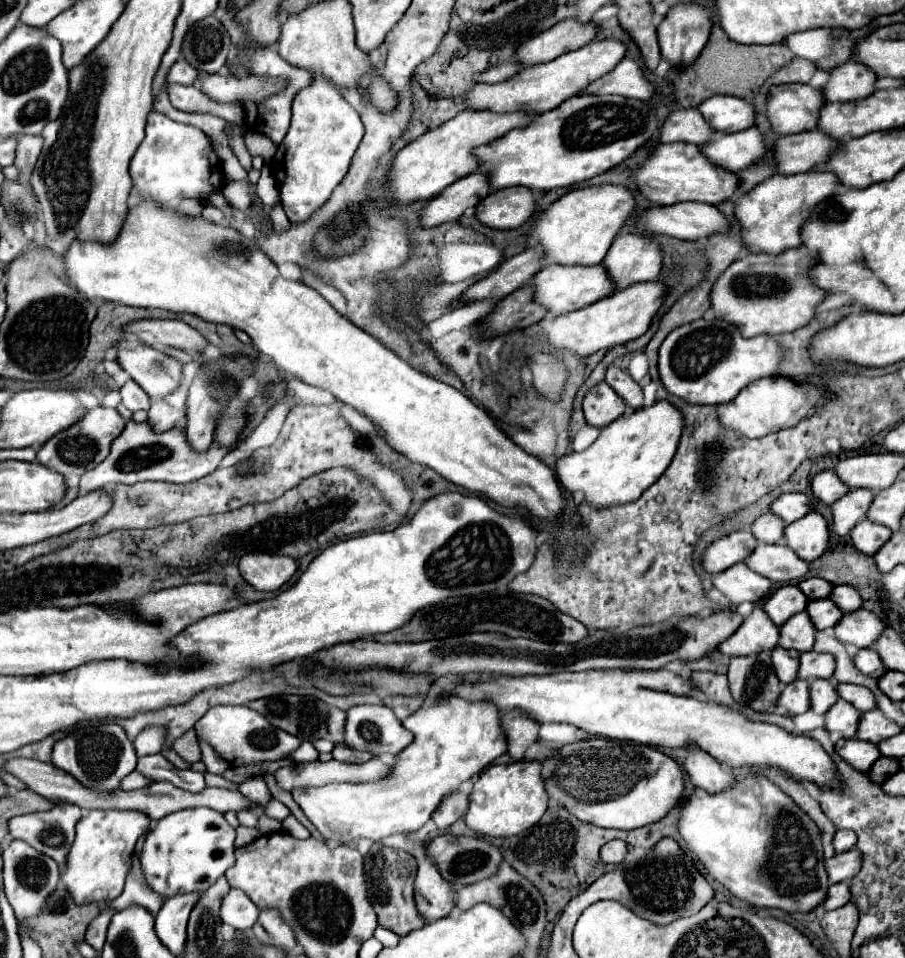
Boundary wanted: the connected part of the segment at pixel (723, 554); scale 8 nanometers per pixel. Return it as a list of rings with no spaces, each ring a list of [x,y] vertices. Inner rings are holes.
[[[745,530],[731,532],[707,546],[707,550],[703,552],[703,568],[709,574],[719,574],[733,564],[743,562],[753,552],[755,546],[757,540],[751,532]]]

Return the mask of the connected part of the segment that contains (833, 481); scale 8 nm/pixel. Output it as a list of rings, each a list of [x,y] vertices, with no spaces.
[[[825,470],[825,472],[819,472],[817,476],[813,476],[811,490],[813,490],[813,496],[827,506],[833,504],[835,500],[839,500],[839,496],[843,496],[845,492],[849,492],[849,488],[845,484],[841,484],[841,480],[835,476],[833,470]]]

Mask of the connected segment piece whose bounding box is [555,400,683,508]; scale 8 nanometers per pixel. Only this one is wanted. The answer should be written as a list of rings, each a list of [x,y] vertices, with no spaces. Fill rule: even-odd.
[[[665,400],[655,402],[649,408],[641,408],[641,410],[633,412],[631,416],[623,414],[619,420],[605,426],[601,430],[599,438],[587,450],[569,452],[569,454],[561,456],[557,460],[557,470],[555,470],[557,480],[569,494],[583,492],[583,502],[587,502],[593,508],[607,508],[607,506],[635,502],[671,464],[677,444],[679,444],[679,438],[681,438],[681,432],[683,432],[683,414]]]

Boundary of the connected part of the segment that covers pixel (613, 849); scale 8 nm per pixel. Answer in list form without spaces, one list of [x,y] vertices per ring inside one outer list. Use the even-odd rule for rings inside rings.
[[[611,840],[611,842],[607,842],[601,848],[601,860],[605,864],[619,864],[619,862],[623,862],[625,854],[627,854],[627,842],[623,842],[623,840]]]

